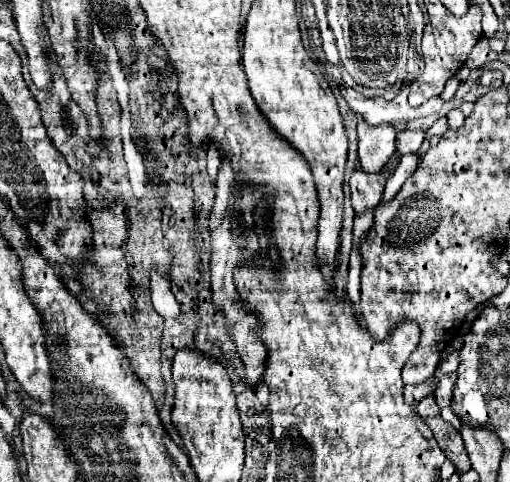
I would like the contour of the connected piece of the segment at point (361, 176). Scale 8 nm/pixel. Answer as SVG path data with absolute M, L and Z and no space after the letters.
M361 165L351 169L349 189L351 189L351 203L353 203L353 209L357 215L367 209L377 207L389 177L391 177L391 171L387 167L383 167L377 173L367 173Z

